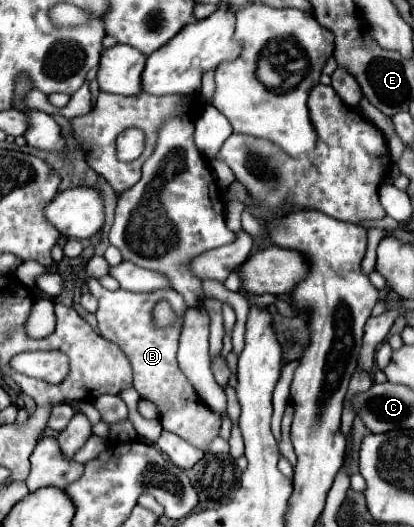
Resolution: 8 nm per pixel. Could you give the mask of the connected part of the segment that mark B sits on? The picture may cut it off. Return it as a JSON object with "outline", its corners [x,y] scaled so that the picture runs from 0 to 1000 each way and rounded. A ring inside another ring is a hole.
{"outline":[[[208,526],[213,552],[237,567],[242,583],[232,590],[242,636],[251,636],[261,647],[280,651],[304,677],[319,689],[324,700],[324,738],[338,746],[343,757],[377,769],[386,784],[386,803],[401,818],[415,818],[464,844],[498,856],[502,841],[527,825],[531,818],[531,784],[507,776],[473,746],[464,727],[444,715],[425,689],[425,651],[435,643],[440,620],[444,620],[444,598],[454,590],[444,564],[425,556],[420,548],[391,548],[372,556],[326,556],[300,548],[261,552],[246,545],[232,529]],[[377,571],[406,571],[425,594],[425,609],[406,617],[401,624],[377,620],[377,609],[367,609],[367,586],[377,583]]]}

